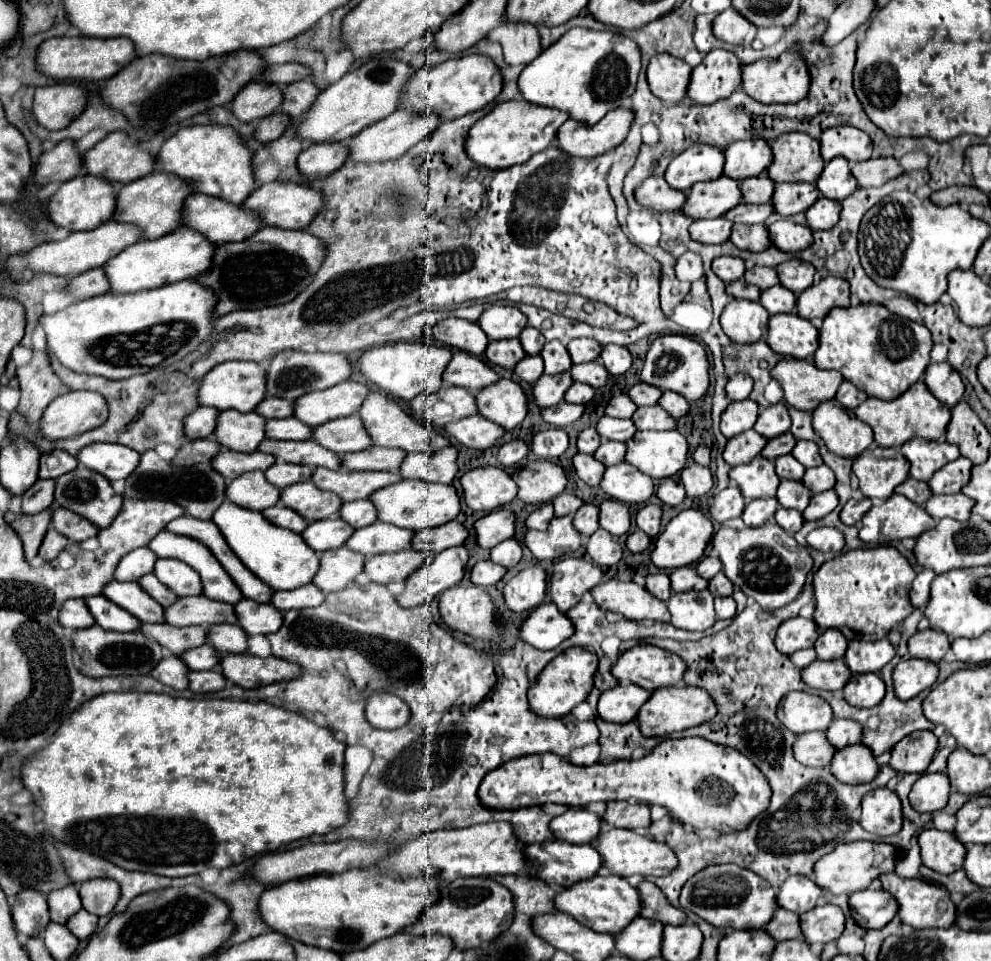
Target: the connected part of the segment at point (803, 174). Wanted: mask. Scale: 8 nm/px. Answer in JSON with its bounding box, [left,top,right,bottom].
[767,133,825,183]

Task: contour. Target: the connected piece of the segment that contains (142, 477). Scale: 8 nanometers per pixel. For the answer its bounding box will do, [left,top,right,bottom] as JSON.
[125,451,227,521]

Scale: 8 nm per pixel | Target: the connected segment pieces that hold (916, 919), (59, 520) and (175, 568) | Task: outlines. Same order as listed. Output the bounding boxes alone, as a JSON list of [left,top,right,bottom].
[[881,873,953,929],[53,507,99,543],[155,559,201,597]]

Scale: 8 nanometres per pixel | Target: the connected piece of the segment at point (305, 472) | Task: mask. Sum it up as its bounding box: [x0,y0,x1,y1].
[265,463,313,487]

